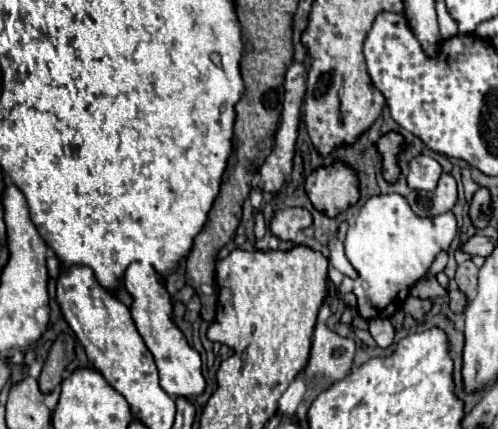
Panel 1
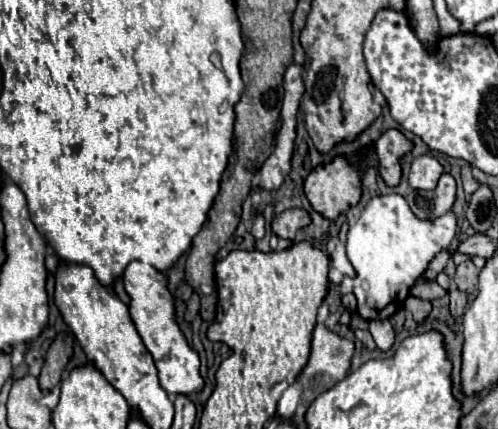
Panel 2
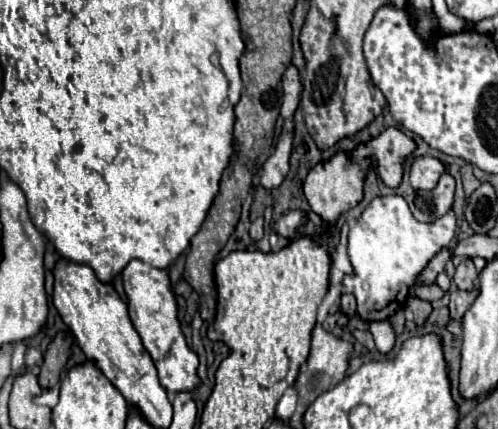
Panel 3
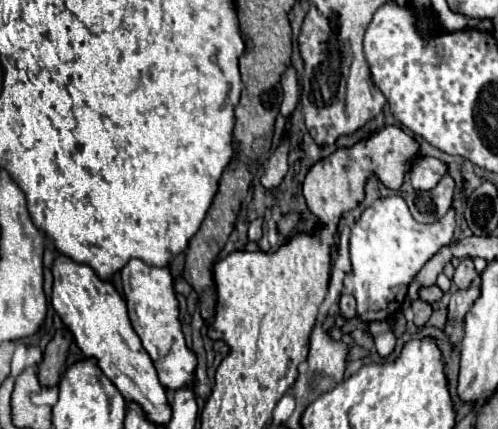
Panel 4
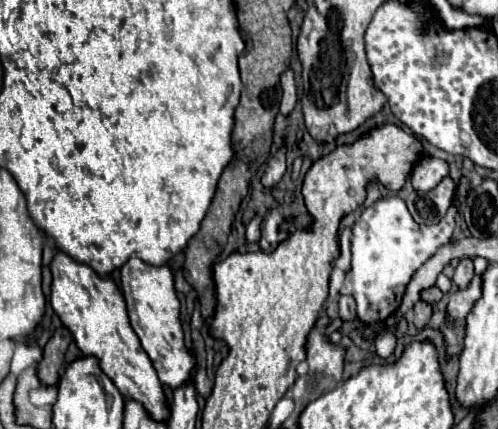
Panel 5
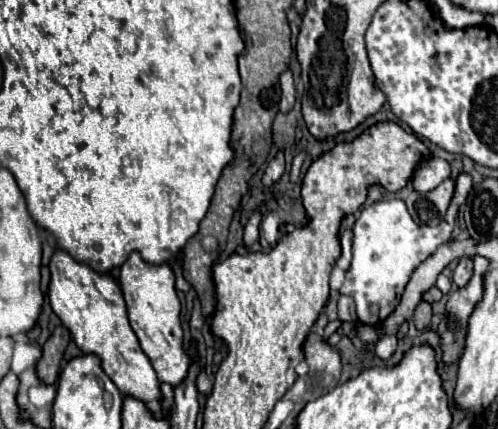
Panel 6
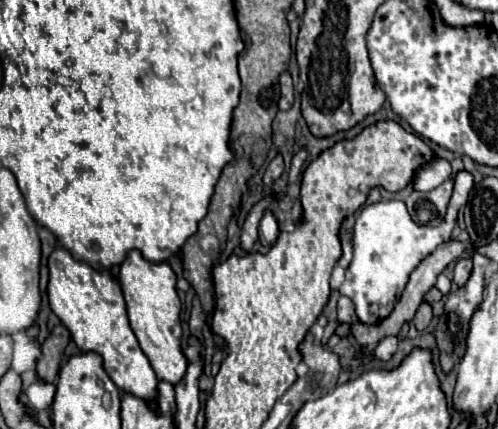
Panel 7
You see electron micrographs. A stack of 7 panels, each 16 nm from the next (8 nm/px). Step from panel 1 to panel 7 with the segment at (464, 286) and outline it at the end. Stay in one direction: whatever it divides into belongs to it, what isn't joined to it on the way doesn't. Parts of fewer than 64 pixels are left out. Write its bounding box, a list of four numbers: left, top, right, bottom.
[454,258,472,286]

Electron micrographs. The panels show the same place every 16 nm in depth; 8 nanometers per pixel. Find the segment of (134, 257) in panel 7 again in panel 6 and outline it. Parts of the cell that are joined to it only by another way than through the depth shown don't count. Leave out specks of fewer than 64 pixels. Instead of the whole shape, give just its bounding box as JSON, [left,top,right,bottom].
[120,252,190,386]

